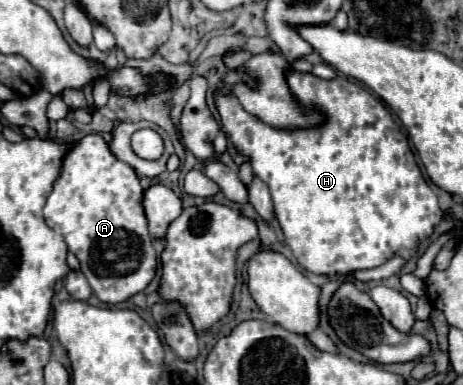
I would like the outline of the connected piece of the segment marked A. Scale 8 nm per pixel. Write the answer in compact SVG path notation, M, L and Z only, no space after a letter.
M85 135L65 155L61 175L43 207L43 217L53 231L63 235L69 251L77 255L81 273L87 277L99 301L109 305L123 303L135 293L141 293L157 275L157 255L147 231L147 217L143 213L143 187L137 173L111 155L109 145L101 135Z

